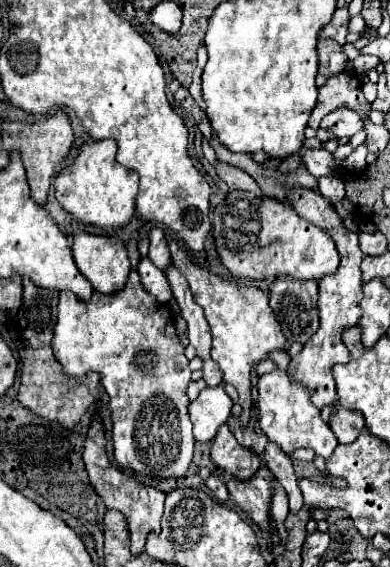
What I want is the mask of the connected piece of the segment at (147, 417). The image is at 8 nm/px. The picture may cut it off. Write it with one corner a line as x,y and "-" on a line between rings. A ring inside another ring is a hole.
130,271
130,277
122,291
104,295
94,291
90,301
82,301
72,291
60,293
58,303
58,323
54,327
52,349
56,359
62,363
64,371
70,377
82,377
88,371
100,373
100,383
116,399
112,407
112,441
114,441
114,459
122,469
132,469
136,473
148,473
152,479
180,479
192,463
194,437
192,423
188,417
188,397
186,387
190,383
188,359
184,357
184,345
180,343
174,327
174,315
170,305
160,303
150,295
136,273

